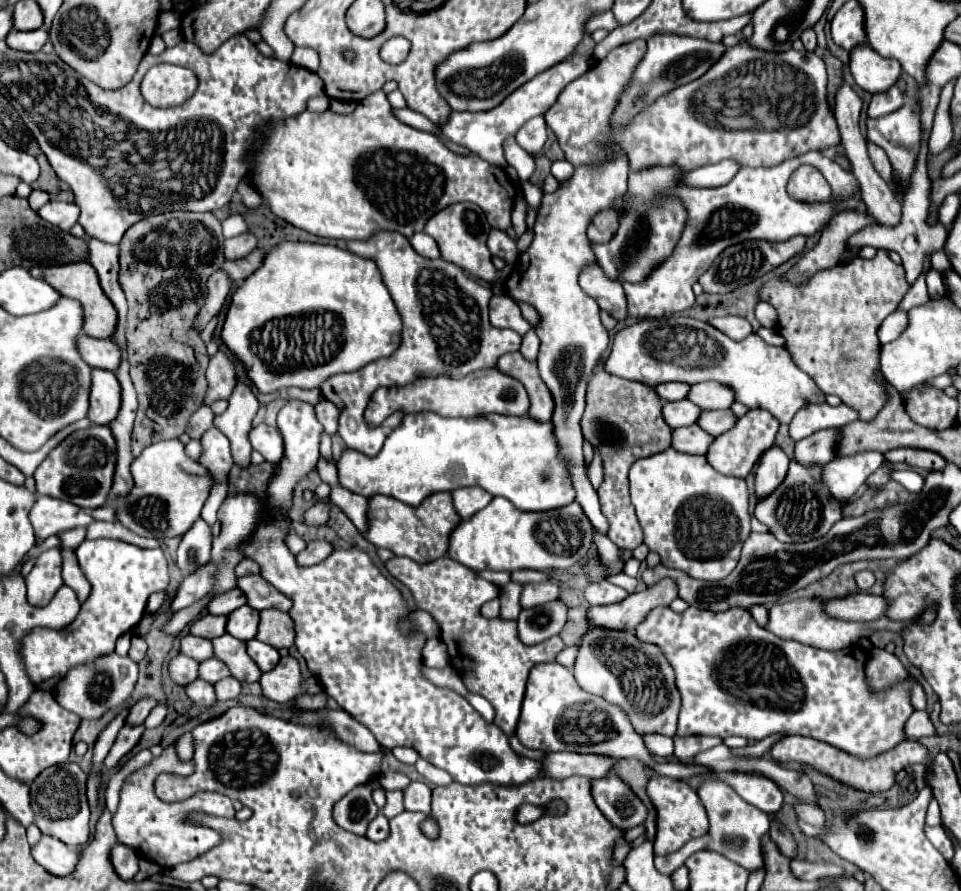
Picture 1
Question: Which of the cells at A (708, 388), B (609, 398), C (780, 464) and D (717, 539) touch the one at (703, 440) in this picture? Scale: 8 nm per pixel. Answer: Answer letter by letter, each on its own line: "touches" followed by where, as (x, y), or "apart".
A: apart
B: touches (671, 437)
C: apart
D: touches (686, 452)

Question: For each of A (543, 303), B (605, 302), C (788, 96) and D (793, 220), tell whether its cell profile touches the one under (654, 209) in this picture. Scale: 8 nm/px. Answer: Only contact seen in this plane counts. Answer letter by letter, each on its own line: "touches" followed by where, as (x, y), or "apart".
A: touches (627, 182)
B: touches (607, 274)
C: touches (657, 166)
D: touches (672, 248)

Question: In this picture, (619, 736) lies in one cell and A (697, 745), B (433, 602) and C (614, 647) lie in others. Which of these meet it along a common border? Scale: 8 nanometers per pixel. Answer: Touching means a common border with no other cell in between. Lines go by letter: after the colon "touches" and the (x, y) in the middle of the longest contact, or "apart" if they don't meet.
A: touches (686, 764)
B: touches (525, 691)
C: touches (607, 702)

